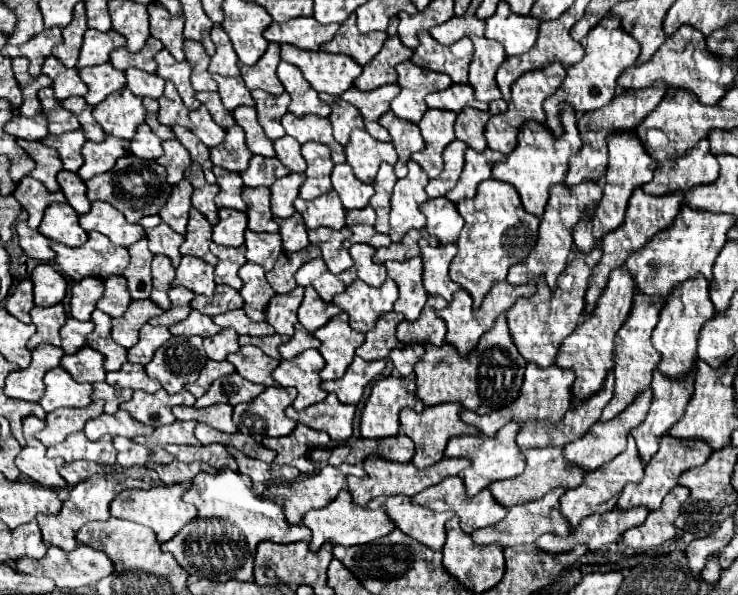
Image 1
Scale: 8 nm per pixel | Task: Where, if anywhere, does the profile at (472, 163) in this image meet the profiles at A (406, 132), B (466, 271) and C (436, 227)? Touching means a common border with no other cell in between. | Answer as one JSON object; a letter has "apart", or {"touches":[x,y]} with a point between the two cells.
{"A":"apart","B":{"touches":[475,193]},"C":{"touches":[449,200]}}

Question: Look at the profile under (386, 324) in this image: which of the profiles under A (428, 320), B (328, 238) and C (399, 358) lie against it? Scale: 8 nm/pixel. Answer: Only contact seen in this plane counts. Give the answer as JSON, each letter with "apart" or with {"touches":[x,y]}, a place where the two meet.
{"A":{"touches":[396,332]},"B":"apart","C":{"touches":[393,349]}}

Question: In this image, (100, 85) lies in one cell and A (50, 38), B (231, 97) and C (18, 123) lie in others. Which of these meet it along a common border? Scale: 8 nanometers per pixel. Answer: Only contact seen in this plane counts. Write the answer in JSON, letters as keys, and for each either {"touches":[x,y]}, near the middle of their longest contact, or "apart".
{"A":"apart","B":"apart","C":"apart"}

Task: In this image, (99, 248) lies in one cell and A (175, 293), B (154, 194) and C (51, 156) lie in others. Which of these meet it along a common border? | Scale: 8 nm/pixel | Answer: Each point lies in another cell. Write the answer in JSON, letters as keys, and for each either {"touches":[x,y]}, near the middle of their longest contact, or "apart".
{"A":"apart","B":"apart","C":"apart"}

